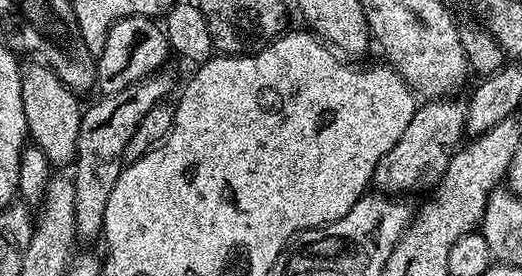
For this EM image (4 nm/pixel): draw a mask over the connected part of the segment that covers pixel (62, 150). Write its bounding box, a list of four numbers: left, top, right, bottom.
[20,62,83,165]

